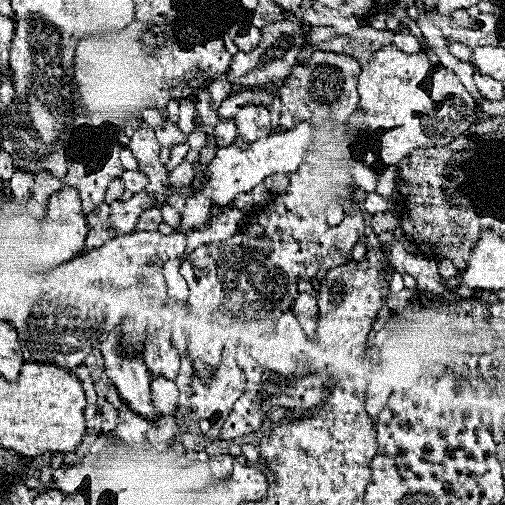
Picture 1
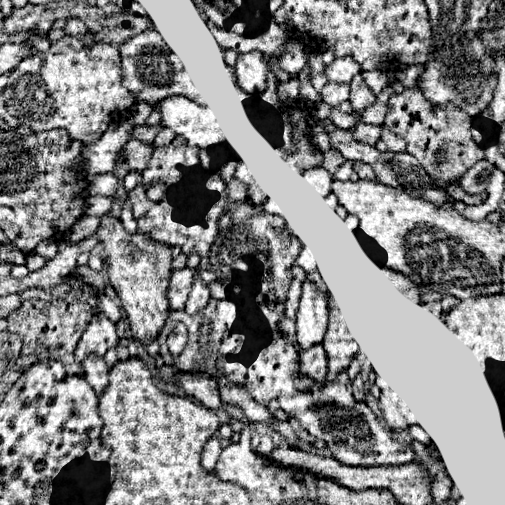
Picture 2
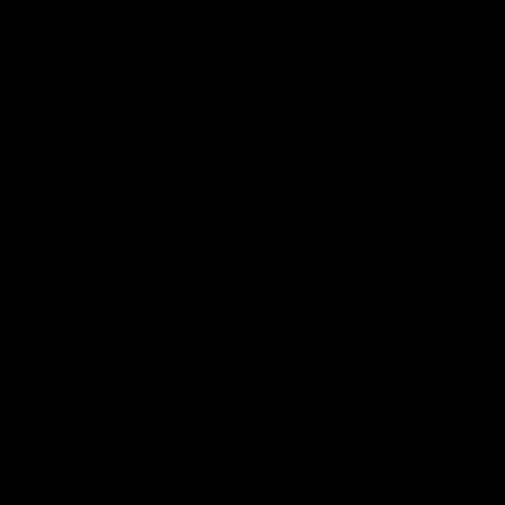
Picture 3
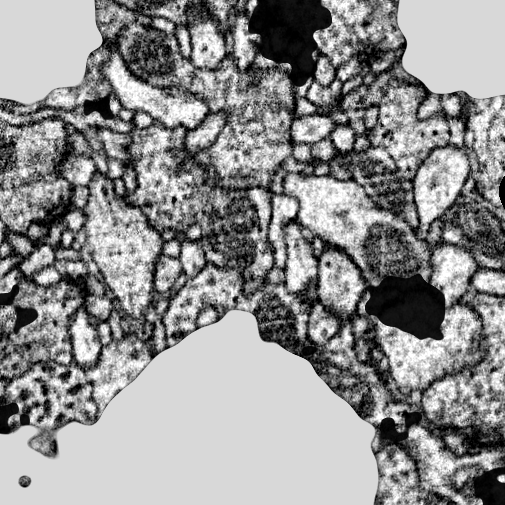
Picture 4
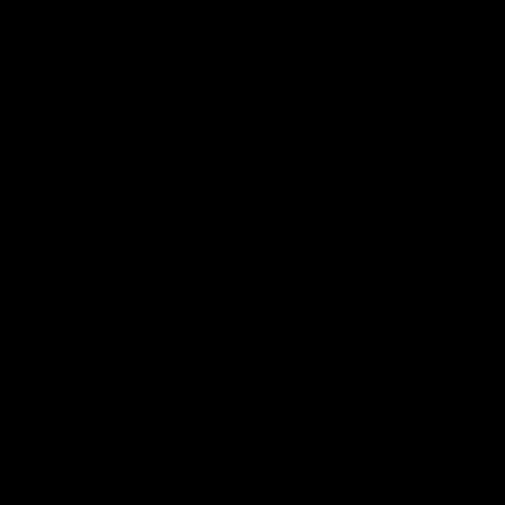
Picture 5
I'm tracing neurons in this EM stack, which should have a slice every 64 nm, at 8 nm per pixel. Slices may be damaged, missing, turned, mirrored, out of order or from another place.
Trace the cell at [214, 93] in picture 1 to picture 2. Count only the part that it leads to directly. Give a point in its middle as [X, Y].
[272, 36]

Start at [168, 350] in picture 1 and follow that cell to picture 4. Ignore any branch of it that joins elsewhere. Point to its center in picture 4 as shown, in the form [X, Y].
[301, 264]

